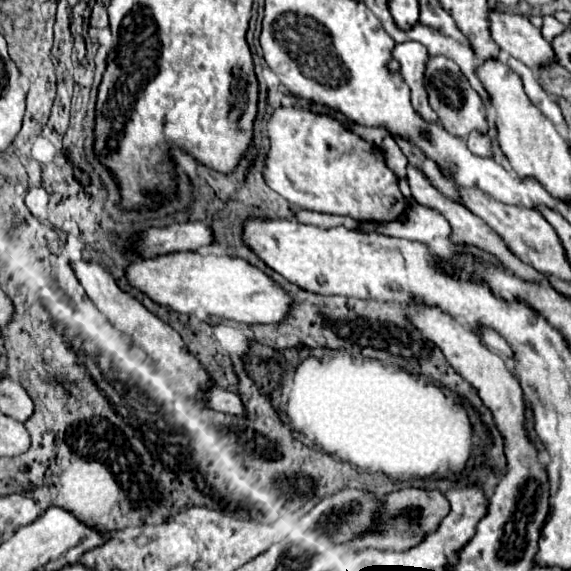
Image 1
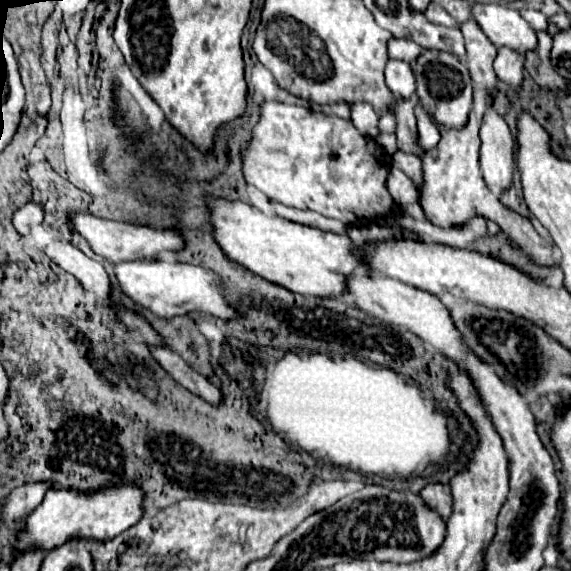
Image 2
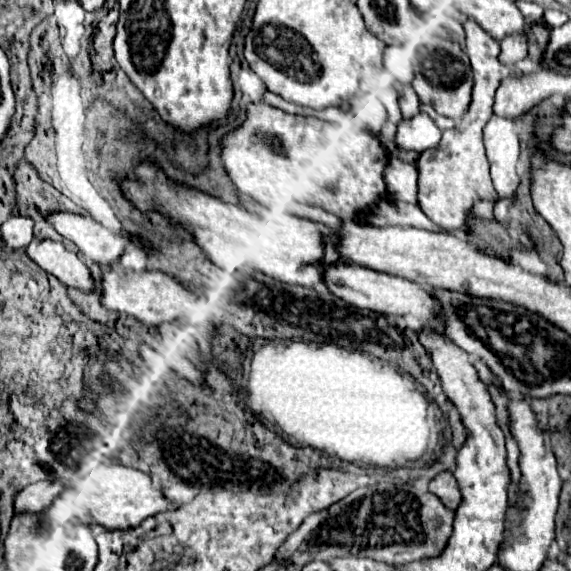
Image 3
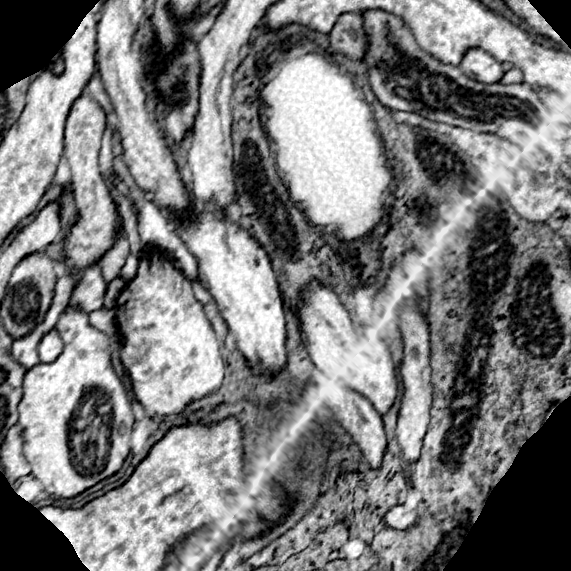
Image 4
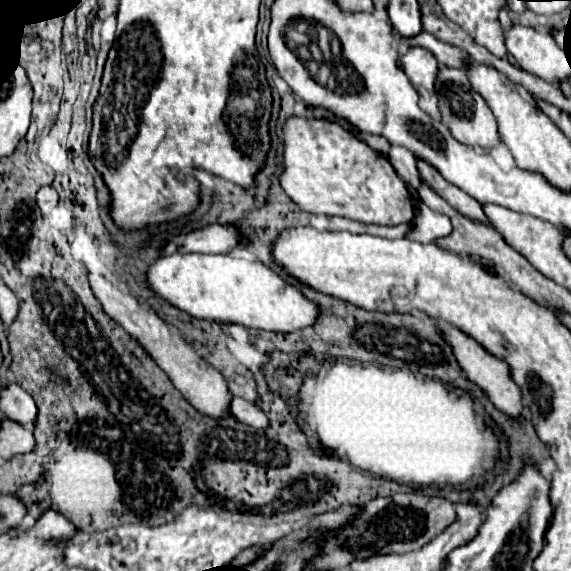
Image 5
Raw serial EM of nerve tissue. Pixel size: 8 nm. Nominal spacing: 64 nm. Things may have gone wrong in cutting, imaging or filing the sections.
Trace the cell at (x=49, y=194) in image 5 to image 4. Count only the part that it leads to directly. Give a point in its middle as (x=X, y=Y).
(x=401, y=516)

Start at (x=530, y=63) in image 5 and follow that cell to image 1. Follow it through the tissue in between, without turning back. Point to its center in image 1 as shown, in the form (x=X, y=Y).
(x=516, y=36)

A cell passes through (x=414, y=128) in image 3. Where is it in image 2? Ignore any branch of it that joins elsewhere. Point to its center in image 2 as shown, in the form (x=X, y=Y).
(x=429, y=136)

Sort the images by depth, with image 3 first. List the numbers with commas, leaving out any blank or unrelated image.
3, 2, 4, 1, 5

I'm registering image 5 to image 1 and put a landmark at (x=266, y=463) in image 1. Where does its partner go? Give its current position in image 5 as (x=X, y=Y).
(x=271, y=467)

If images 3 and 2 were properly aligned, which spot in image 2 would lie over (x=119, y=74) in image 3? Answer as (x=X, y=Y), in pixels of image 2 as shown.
(x=123, y=68)

